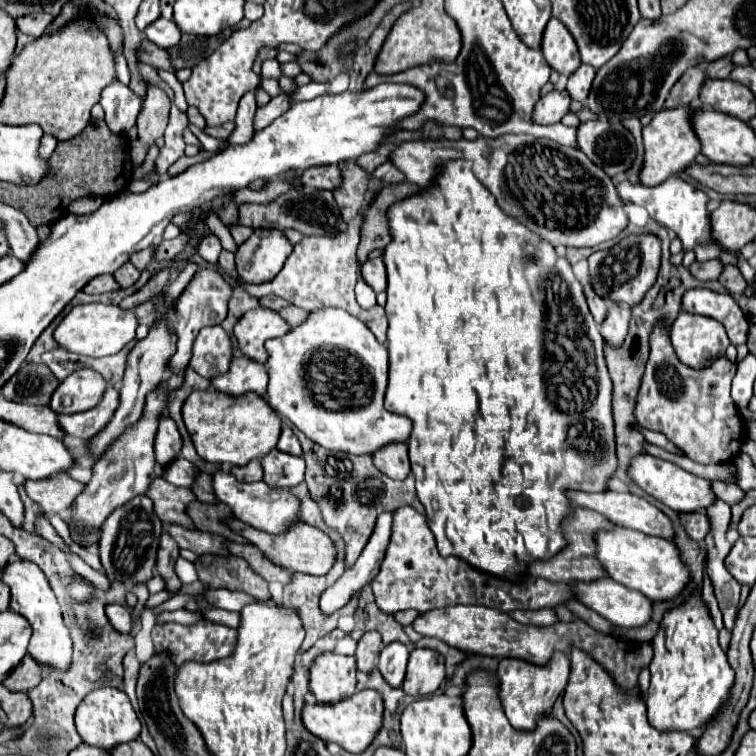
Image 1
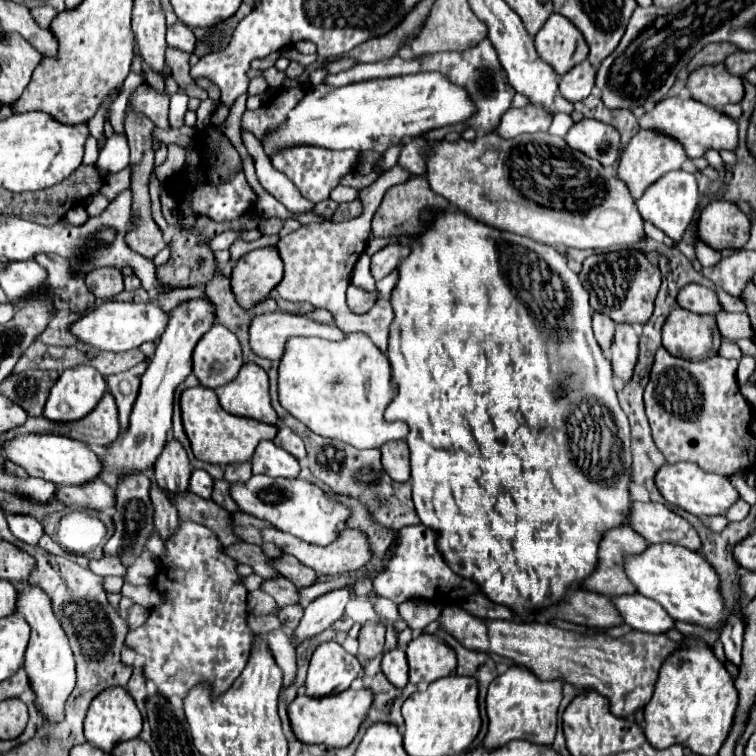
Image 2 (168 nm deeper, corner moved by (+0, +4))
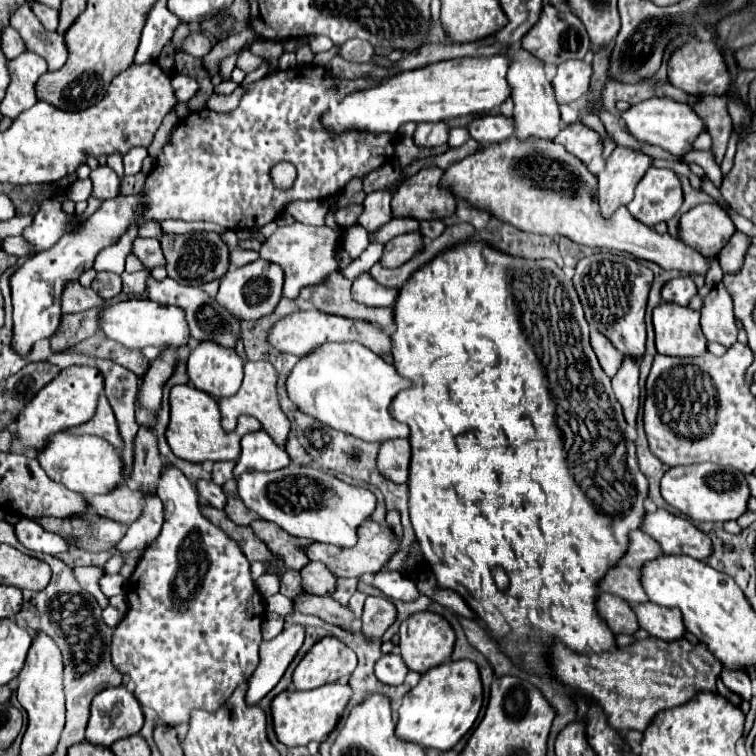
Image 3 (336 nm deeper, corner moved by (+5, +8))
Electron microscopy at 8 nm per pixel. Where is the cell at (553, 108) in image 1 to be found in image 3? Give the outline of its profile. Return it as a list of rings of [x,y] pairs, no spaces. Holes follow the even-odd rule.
[[[485,114],[477,116],[467,124],[469,136],[479,144],[503,142],[513,136],[513,118],[505,118],[503,114]]]

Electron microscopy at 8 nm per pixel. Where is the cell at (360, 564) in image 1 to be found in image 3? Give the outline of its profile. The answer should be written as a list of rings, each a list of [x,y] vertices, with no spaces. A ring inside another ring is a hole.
[[[287,626],[279,636],[261,644],[259,650],[259,664],[251,678],[247,680],[245,702],[247,706],[255,706],[267,692],[275,688],[275,684],[285,674],[287,666],[295,658],[297,650],[301,648],[305,638],[303,626]]]

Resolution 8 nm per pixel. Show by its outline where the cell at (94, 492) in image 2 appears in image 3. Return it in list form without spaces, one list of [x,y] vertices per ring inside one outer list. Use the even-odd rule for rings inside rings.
[[[127,484],[111,494],[87,498],[87,502],[97,510],[99,516],[111,518],[125,526],[133,524],[143,514],[143,492],[133,492],[127,488]]]

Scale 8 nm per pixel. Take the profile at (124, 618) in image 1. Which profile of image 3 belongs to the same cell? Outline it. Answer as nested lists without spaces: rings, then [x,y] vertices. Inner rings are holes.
[[[103,574],[103,578],[99,580],[99,588],[107,598],[115,594],[125,594],[125,586],[127,580],[121,574]]]

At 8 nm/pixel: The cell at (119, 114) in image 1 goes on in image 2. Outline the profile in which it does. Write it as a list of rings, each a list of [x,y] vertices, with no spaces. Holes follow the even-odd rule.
[[[114,132],[112,138],[108,138],[104,148],[100,150],[96,166],[104,172],[104,176],[108,176],[108,174],[118,172],[124,166],[128,166],[128,162],[130,162],[130,148],[128,148],[126,134]]]

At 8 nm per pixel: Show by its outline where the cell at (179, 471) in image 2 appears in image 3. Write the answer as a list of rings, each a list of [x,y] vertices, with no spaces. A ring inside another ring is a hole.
[[[173,466],[165,468],[165,472],[161,474],[161,480],[157,484],[157,496],[163,500],[163,508],[165,508],[165,522],[163,528],[159,532],[159,536],[147,546],[147,550],[143,552],[133,576],[131,576],[131,584],[127,584],[127,602],[129,602],[129,610],[125,614],[125,618],[117,624],[117,628],[113,630],[113,640],[111,640],[111,660],[113,666],[121,672],[127,674],[131,678],[131,682],[135,684],[135,698],[145,706],[155,710],[157,718],[167,724],[167,726],[179,726],[179,724],[187,724],[191,718],[193,710],[207,710],[207,712],[215,712],[219,710],[225,700],[233,694],[233,690],[237,686],[241,686],[243,682],[247,682],[247,676],[251,676],[251,672],[255,670],[255,664],[259,662],[259,644],[263,642],[261,638],[261,624],[265,620],[265,602],[263,596],[257,592],[257,586],[251,578],[251,570],[249,570],[249,560],[245,558],[245,554],[241,552],[239,544],[235,544],[235,540],[227,538],[217,526],[213,526],[199,510],[199,494],[195,490],[195,486]]]

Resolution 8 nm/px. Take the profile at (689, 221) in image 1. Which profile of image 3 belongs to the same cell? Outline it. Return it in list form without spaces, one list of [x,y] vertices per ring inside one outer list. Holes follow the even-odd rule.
[[[649,168],[635,188],[635,198],[627,210],[645,226],[667,222],[683,204],[681,182],[675,172],[665,168]]]

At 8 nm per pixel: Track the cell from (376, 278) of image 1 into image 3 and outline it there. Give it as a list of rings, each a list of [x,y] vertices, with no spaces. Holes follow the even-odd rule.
[[[419,232],[401,234],[387,242],[385,252],[381,256],[381,264],[385,268],[397,268],[397,266],[409,262],[421,248],[423,248],[423,236]]]

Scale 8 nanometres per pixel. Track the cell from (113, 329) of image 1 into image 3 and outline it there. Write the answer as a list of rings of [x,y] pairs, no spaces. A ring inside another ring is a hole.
[[[133,298],[127,302],[107,306],[101,312],[101,330],[105,332],[107,338],[117,340],[119,344],[135,350],[143,350],[147,346],[157,346],[161,350],[183,348],[191,338],[183,308],[157,304],[157,302],[151,302],[149,298]]]

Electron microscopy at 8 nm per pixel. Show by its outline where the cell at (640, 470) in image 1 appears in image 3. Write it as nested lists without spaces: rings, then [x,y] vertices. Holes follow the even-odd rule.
[[[703,462],[695,466],[677,466],[665,472],[661,480],[661,496],[665,498],[667,504],[677,508],[691,520],[727,522],[727,520],[737,520],[747,512],[751,490],[743,472],[731,466]]]

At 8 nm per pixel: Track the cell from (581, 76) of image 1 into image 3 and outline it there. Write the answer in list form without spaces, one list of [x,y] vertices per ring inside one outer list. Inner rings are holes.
[[[567,60],[567,64],[559,64],[559,70],[553,78],[553,90],[555,90],[555,96],[557,96],[557,102],[559,104],[571,104],[575,100],[579,100],[581,96],[587,94],[587,88],[589,88],[589,80],[591,80],[591,64],[587,62],[579,62],[579,60]]]

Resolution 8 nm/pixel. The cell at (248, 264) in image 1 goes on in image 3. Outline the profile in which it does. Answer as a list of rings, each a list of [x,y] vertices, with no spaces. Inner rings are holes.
[[[257,260],[251,262],[249,266],[229,270],[221,280],[217,300],[239,320],[259,320],[263,316],[269,316],[277,308],[281,292],[283,292],[283,270],[271,262]]]

